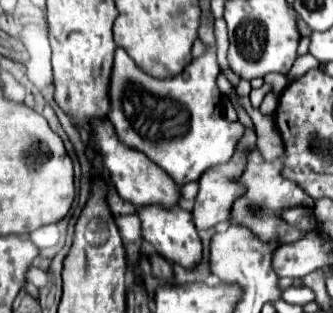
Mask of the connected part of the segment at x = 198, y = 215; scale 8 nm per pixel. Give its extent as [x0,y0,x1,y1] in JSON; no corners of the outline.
[194,128,256,230]

